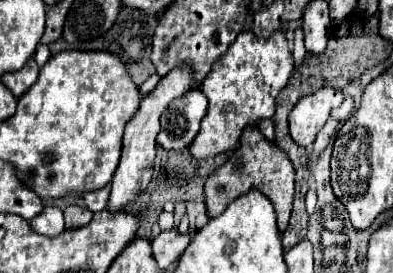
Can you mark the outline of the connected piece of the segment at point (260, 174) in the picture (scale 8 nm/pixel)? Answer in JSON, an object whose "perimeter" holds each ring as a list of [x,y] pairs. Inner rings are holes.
{"perimeter":[[[249,125],[241,133],[239,149],[229,157],[229,161],[225,165],[221,165],[219,169],[215,169],[207,177],[207,181],[205,181],[205,205],[207,205],[209,217],[217,217],[219,213],[223,213],[225,207],[233,199],[247,193],[251,187],[257,187],[259,191],[263,191],[269,197],[269,201],[273,203],[273,207],[277,211],[277,227],[279,227],[279,231],[285,231],[287,223],[289,223],[291,207],[293,207],[295,169],[293,169],[293,163],[287,157],[287,153],[281,151],[273,141],[265,139],[265,135],[255,125]]]}

